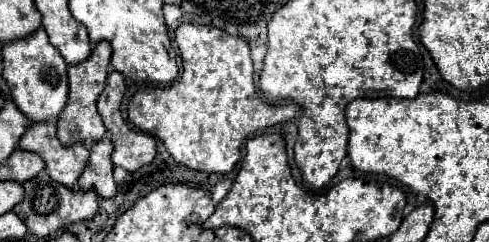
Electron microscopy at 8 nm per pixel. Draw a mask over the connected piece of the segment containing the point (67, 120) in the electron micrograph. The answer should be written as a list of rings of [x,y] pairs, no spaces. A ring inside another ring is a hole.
[[[99,41],[93,45],[91,55],[87,61],[71,65],[69,67],[69,93],[67,93],[67,103],[63,111],[59,113],[57,119],[57,139],[63,145],[73,145],[73,143],[87,143],[99,141],[105,135],[105,125],[101,121],[101,115],[97,113],[97,97],[103,91],[103,85],[107,81],[107,71],[109,71],[109,61],[111,61],[111,45],[107,41]]]

